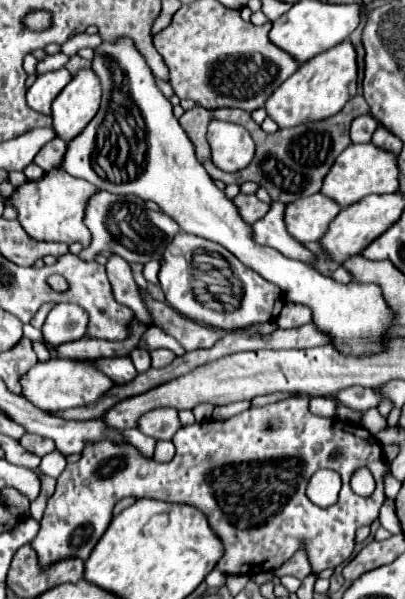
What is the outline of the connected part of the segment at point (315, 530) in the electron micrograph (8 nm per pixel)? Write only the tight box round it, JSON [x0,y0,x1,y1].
[31,398,387,576]

